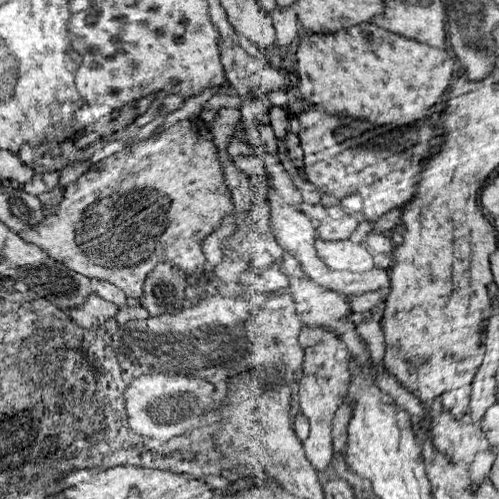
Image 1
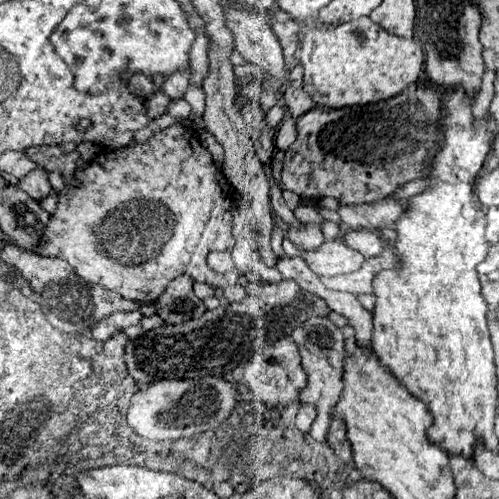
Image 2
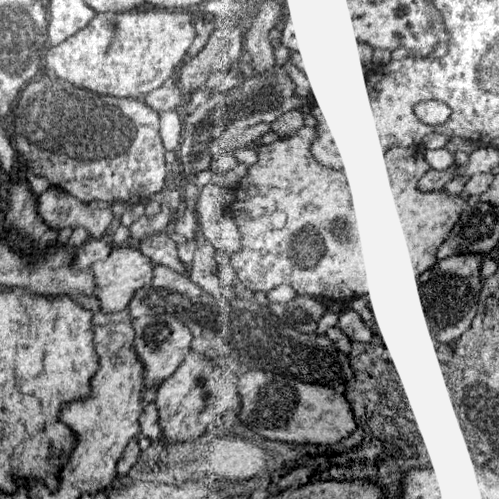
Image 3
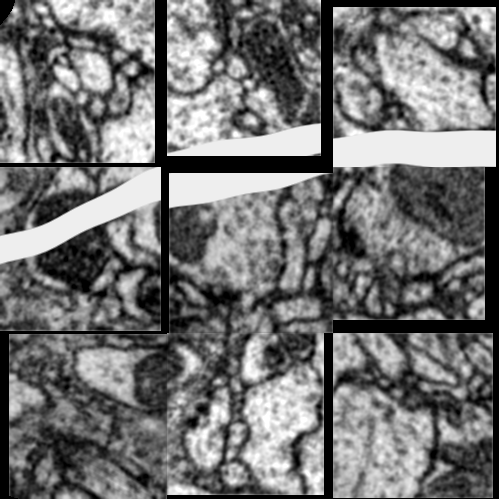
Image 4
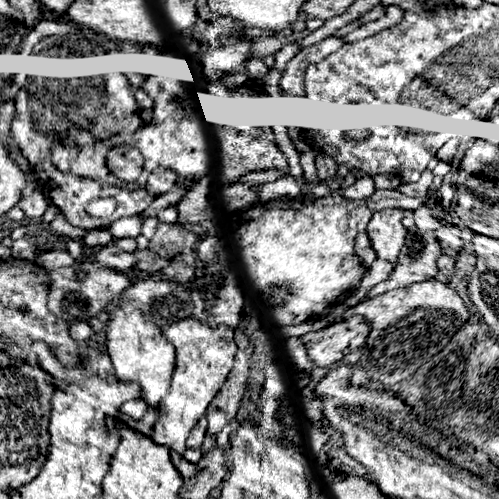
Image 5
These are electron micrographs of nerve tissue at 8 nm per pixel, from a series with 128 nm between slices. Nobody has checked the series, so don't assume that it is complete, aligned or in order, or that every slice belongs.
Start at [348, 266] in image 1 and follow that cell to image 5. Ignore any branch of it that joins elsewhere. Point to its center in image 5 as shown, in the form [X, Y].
[140, 355]

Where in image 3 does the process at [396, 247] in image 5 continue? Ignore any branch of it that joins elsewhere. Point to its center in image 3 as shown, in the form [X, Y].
[486, 159]

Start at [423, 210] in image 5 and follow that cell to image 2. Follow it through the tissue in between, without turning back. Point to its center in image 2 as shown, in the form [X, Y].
[38, 185]

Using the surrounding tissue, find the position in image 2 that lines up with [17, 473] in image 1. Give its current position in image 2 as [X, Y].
[13, 467]

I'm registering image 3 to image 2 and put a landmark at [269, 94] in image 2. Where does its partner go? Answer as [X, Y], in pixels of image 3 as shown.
[206, 93]

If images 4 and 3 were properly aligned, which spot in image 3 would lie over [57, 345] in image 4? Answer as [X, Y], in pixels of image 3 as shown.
[373, 411]

